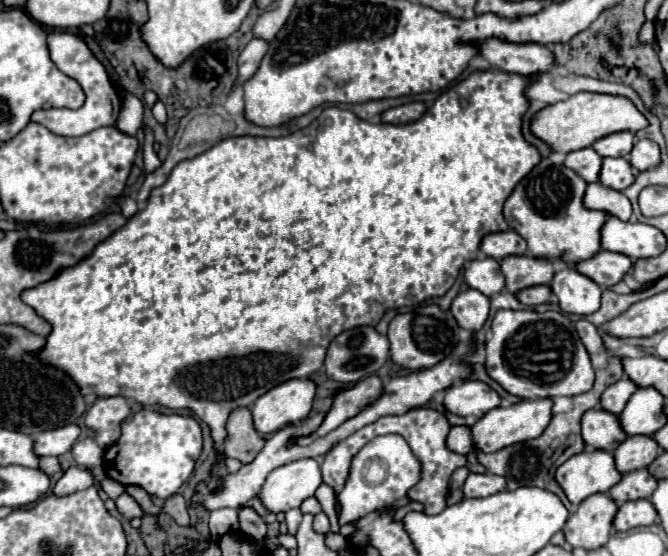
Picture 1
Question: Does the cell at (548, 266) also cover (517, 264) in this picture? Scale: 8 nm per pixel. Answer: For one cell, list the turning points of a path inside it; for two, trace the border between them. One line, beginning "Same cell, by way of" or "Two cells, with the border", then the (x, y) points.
Same cell, by way of (534, 264)

